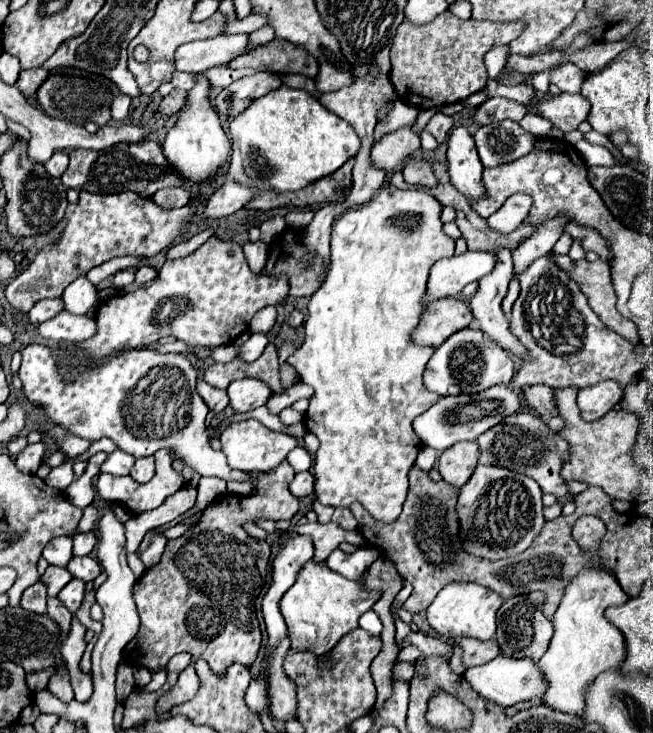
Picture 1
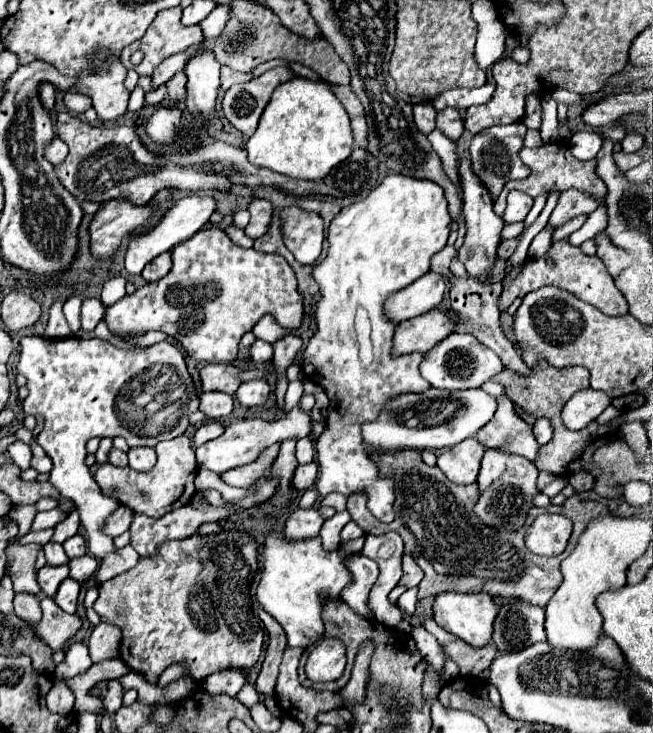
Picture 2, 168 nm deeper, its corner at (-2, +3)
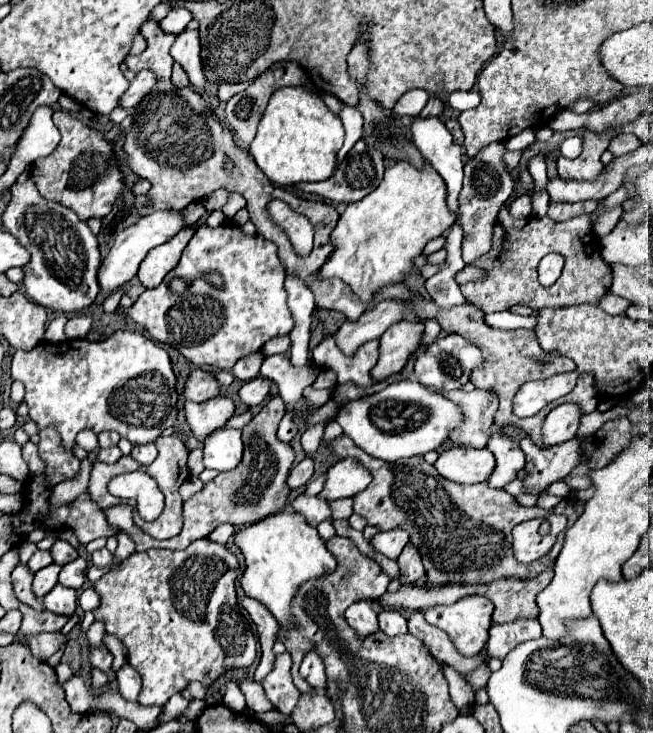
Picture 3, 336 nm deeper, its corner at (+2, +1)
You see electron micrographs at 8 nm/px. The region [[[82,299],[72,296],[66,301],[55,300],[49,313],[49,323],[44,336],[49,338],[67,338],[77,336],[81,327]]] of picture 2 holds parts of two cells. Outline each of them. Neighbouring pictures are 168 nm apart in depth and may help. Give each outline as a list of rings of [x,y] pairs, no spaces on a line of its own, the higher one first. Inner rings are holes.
[[[72,296],[68,300],[64,301],[62,311],[69,325],[71,336],[77,336],[77,333],[80,331],[81,306],[82,299],[76,296]]]
[[[59,298],[55,300],[50,308],[49,323],[47,323],[47,328],[45,328],[44,336],[49,338],[67,338],[71,336],[69,325],[63,315],[63,304],[64,301]]]

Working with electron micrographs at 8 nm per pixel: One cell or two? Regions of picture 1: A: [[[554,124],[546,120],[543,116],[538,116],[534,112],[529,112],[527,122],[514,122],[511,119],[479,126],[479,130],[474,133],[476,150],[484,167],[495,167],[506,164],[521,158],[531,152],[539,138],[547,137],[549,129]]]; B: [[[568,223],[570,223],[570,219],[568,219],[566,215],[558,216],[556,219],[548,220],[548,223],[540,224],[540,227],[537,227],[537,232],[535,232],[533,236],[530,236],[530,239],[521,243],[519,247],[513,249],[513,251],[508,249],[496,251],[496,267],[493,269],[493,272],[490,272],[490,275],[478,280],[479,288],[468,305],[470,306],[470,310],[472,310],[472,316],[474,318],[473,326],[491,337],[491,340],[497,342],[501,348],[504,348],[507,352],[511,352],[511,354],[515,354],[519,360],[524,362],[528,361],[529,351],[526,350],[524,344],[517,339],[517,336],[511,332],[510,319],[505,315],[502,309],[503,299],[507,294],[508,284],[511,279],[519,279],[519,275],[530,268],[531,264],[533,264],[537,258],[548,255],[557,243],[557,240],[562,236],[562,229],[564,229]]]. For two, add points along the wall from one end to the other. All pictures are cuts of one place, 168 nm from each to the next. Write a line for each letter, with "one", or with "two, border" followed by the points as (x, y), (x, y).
A: two, border (517, 122), (528, 131), (539, 137)
B: two, border (512, 251), (512, 275), (514, 278)

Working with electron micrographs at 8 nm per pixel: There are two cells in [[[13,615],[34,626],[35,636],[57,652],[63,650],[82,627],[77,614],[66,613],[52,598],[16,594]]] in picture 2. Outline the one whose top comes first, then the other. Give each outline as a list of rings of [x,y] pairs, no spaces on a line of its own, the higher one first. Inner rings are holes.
[[[29,593],[16,594],[13,615],[22,620],[24,624],[37,626],[42,620],[40,598],[41,596],[31,596]]]
[[[43,596],[40,598],[40,610],[42,620],[34,626],[35,636],[54,652],[65,649],[82,627],[81,618],[77,614],[66,613],[52,598]]]

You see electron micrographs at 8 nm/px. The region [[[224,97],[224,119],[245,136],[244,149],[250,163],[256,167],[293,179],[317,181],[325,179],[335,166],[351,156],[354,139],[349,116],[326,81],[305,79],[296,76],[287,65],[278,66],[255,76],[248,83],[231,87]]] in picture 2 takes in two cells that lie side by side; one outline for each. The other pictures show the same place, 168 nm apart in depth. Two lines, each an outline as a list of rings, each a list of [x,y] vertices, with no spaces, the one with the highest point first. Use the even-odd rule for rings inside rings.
[[[278,66],[255,76],[252,81],[231,87],[225,92],[223,114],[225,121],[245,136],[256,132],[261,114],[277,86],[293,79],[296,74],[288,66]]]
[[[295,76],[276,89],[244,149],[252,165],[293,179],[317,181],[351,156],[354,139],[349,116],[323,80]]]

